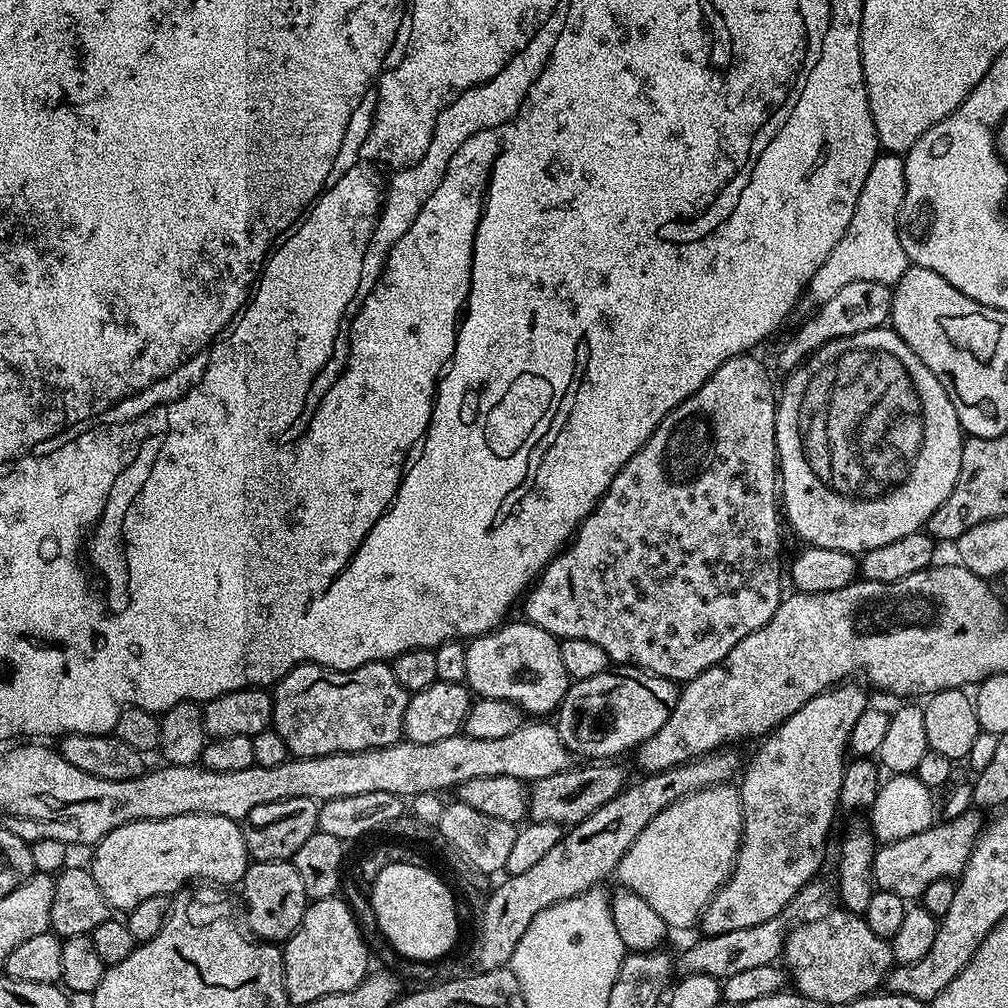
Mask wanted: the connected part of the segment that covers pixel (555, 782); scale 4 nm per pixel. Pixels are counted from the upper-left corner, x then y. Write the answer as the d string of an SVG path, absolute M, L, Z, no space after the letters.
M572 766L566 772L542 778L531 785L527 819L533 824L550 823L561 826L580 824L586 818L590 818L594 810L606 806L606 802L610 802L618 793L623 792L625 787L626 779L624 780L624 772L620 768Z

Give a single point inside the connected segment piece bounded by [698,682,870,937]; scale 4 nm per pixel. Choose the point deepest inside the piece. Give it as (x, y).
(788, 796)

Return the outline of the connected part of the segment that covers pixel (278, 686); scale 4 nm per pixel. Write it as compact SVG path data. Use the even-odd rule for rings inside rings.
M377 662L374 664L363 664L354 670L339 672L333 668L326 668L322 664L297 664L294 670L290 670L281 680L277 680L274 685L274 695L272 697L272 723L271 727L276 729L278 734L286 742L289 753L296 758L318 758L326 754L338 754L339 752L361 752L371 748L385 748L391 744L397 743L401 739L404 730L404 715L408 705L410 693L396 680L391 663Z

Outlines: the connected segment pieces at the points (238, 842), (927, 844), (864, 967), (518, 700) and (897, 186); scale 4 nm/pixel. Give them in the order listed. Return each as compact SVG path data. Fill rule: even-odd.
M214 814L135 820L110 830L94 845L93 852L90 871L97 890L112 910L127 910L146 898L179 893L183 884L196 879L239 885L250 863L241 825Z
M965 814L954 818L945 819L944 824L936 824L925 827L923 832L914 834L910 838L896 840L892 844L884 844L873 855L871 877L875 887L881 892L892 892L905 902L923 897L924 892L930 886L956 878L963 873L964 867L976 845L982 831L982 824Z
M832 910L828 915L807 921L789 933L784 941L782 961L801 997L827 1006L848 1006L879 989L876 987L890 965L889 952L889 945L873 935L853 913Z
M505 622L466 644L466 683L477 697L510 702L532 718L555 713L568 693L570 677L562 666L560 640L537 624Z
M880 154L870 166L870 174L866 174L866 182L858 194L854 206L854 214L848 217L848 225L838 238L834 250L814 270L802 289L799 307L815 310L820 305L830 302L842 286L850 286L850 282L874 282L875 284L895 285L904 277L909 267L908 255L902 250L900 239L896 233L898 227L894 219L894 201L904 187L903 161L896 154Z

